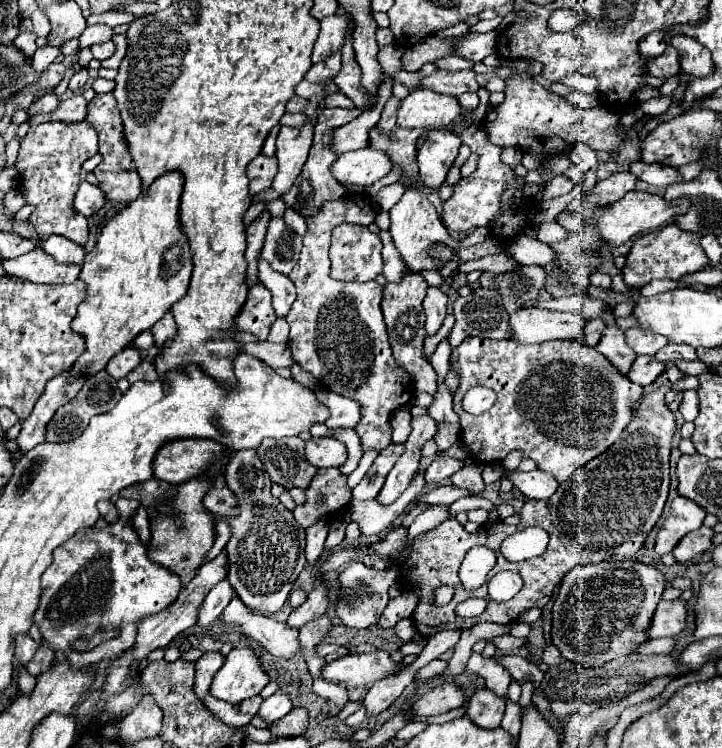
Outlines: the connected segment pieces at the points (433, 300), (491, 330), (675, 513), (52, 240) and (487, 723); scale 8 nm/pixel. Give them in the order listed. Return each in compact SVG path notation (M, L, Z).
M427 288L427 296L423 300L423 308L425 308L425 316L427 316L427 336L433 336L443 320L445 320L445 314L447 314L447 294L441 290L441 288Z
M475 286L469 296L453 302L453 316L455 326L449 336L451 348L457 348L467 336L493 340L511 338L511 326L507 324L509 314L497 290Z
M677 496L671 504L671 512L665 520L665 526L659 530L659 538L655 542L655 552L659 556L669 554L685 534L697 530L703 524L703 518L705 518L703 508L699 508L691 500Z
M49 236L41 248L53 256L57 262L65 262L65 264L71 264L71 262L77 262L77 264L83 264L83 258L85 258L85 250L83 246L63 238L63 236Z
M483 688L483 690L477 690L473 694L465 714L479 728L491 730L491 728L499 728L503 712L505 712L505 700L499 698L497 694L493 694L491 690Z

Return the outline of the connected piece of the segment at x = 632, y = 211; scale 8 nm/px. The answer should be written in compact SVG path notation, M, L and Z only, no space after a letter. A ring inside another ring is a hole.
M631 190L619 202L615 202L609 208L595 208L595 218L597 218L597 226L599 226L599 232L601 232L603 240L609 246L621 246L629 238L633 238L633 236L637 236L641 232L647 232L647 230L655 230L661 224L667 224L669 220L681 216L691 206L689 202L691 200L687 200L687 198L679 198L679 200L667 202L663 196Z

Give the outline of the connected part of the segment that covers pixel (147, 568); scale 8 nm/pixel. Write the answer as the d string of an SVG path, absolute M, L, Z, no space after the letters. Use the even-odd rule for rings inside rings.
M119 498L115 502L119 510L119 520L111 522L107 528L97 530L97 528L81 528L71 540L61 544L59 548L53 550L53 564L47 568L47 572L41 578L43 586L43 596L41 604L33 616L33 622L39 624L39 630L43 638L51 644L53 650L61 650L69 654L69 662L73 666L107 666L115 658L119 658L125 650L129 650L135 644L137 636L137 624L151 614L159 614L165 608L169 608L171 602L177 600L179 594L179 578L171 574L169 570L149 562L147 558L147 548L139 540L137 532L131 526L131 516L135 514L139 502L137 500L127 500ZM97 630L121 630L119 638L113 638L109 642L103 642L91 652L71 652L69 646L75 642L79 636L87 638L93 636Z

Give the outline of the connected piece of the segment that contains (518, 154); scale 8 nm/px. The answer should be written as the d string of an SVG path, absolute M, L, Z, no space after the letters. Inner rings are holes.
M503 148L503 152L501 152L501 160L509 166L521 164L521 158L523 158L523 152L519 148Z

